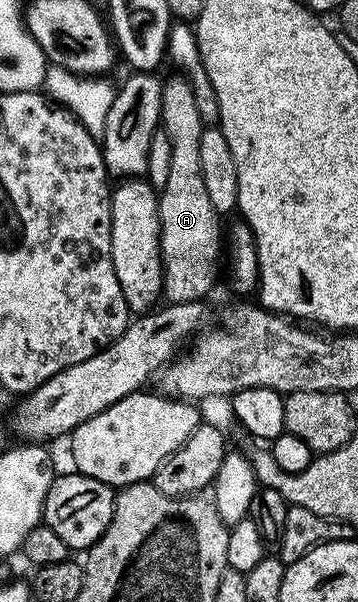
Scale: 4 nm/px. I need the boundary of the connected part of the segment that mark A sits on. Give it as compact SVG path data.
M185 76L165 78L162 81L162 116L160 118L160 128L168 135L170 146L172 146L172 168L168 171L168 183L158 193L158 218L160 219L160 247L162 248L162 291L165 300L170 303L181 303L184 301L202 301L205 293L214 285L214 280L218 277L218 256L224 253L224 225L220 222L220 214L212 207L212 199L208 199L208 190L204 188L204 171L200 171L200 135L204 128L204 122L200 115L200 107L196 107L196 95L194 87Z

